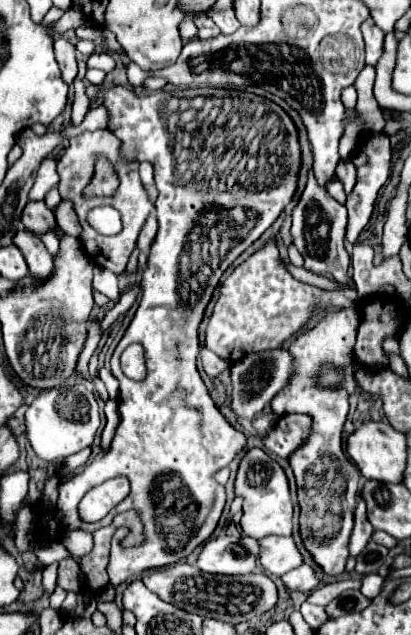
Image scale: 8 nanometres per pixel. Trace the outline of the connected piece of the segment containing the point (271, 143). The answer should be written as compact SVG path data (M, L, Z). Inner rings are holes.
M112 87L106 91L104 105L110 111L108 129L122 141L120 155L128 162L150 161L154 165L154 179L158 187L158 233L150 247L148 265L144 267L140 281L140 307L110 359L110 371L120 383L120 425L116 429L108 453L104 453L102 459L86 465L82 473L76 473L72 479L60 483L58 509L62 509L62 513L66 515L66 519L62 519L62 523L66 523L66 531L86 529L90 533L98 527L110 525L116 513L128 509L140 511L146 531L146 543L140 549L122 549L120 539L112 539L108 573L110 583L120 585L128 579L142 575L142 571L146 569L186 559L204 541L198 535L212 509L212 503L216 501L218 483L214 481L214 473L226 467L234 459L234 455L246 445L246 437L228 425L200 379L200 373L196 369L196 357L200 351L198 325L222 273L278 219L284 207L292 201L298 189L298 171L302 165L302 155L298 129L290 115L274 101L256 93L206 87L156 91L154 95L140 97L126 87ZM132 343L140 343L144 347L148 375L142 381L132 381L120 371L118 357L126 349L126 345ZM118 475L128 477L130 495L122 503L118 503L104 519L96 523L84 523L78 515L80 499L86 495L88 489L96 487L96 483Z

